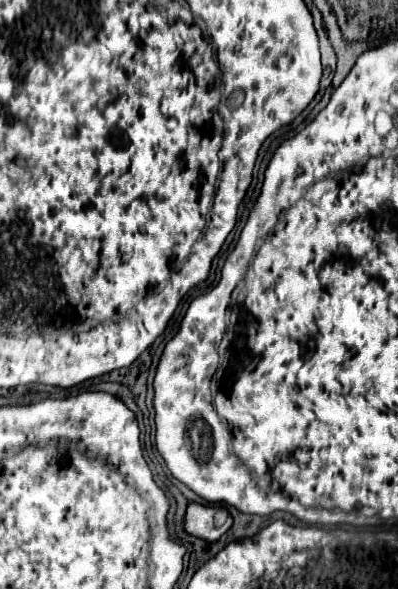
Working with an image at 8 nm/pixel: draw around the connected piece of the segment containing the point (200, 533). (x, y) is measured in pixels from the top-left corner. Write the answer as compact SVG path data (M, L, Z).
M191 503L185 513L185 531L205 541L217 541L233 525L233 517L225 507L205 507Z

